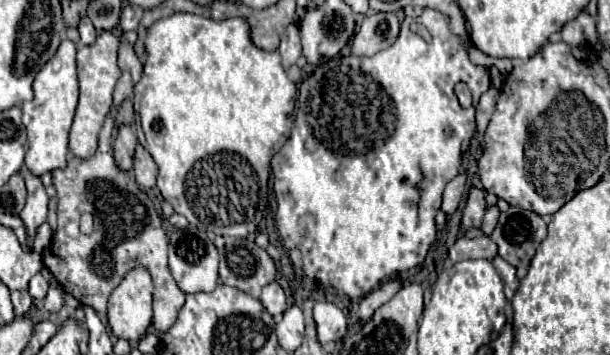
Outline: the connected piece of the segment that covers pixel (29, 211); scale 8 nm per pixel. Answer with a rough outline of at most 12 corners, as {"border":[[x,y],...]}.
{"border":[[22,167],[28,201],[20,213],[30,253],[36,231],[46,221],[48,195],[40,177]]}

